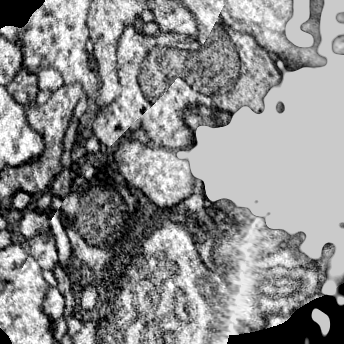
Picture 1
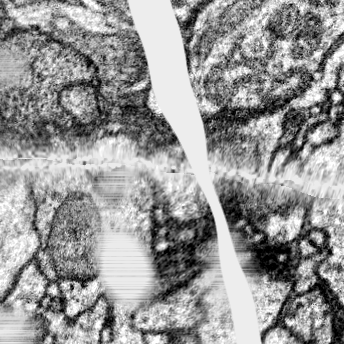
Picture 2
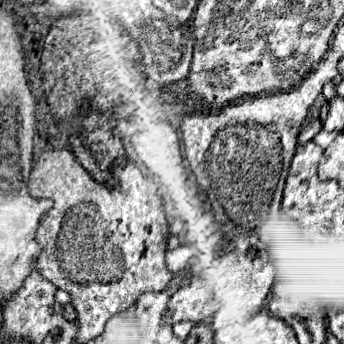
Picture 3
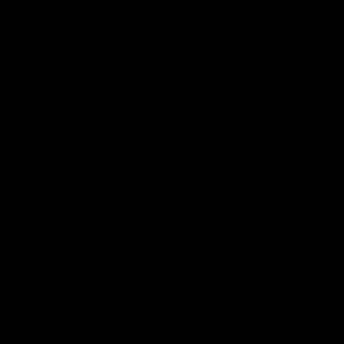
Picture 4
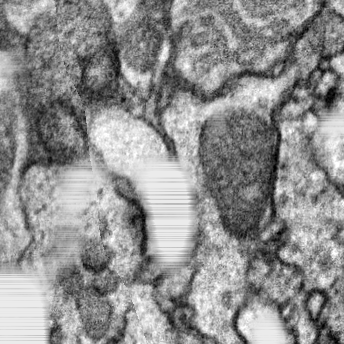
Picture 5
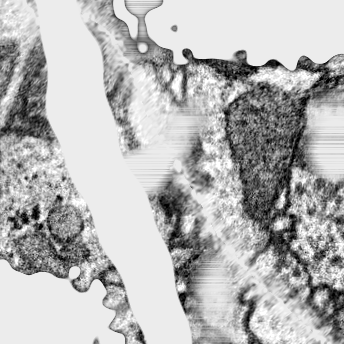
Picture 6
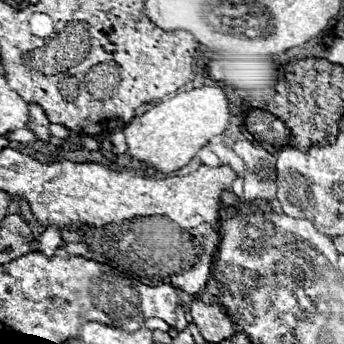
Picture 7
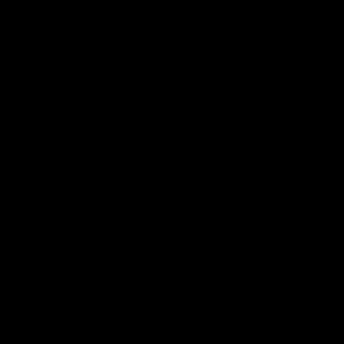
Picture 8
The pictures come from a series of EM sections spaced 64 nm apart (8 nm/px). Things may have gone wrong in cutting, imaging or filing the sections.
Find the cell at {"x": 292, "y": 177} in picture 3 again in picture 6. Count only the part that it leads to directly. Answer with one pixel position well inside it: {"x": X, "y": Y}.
{"x": 330, "y": 219}

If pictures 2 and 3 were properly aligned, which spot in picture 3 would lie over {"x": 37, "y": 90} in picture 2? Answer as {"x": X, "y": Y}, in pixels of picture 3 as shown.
{"x": 94, "y": 85}

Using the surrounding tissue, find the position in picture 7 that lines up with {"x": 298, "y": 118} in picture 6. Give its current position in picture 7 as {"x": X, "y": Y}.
{"x": 150, "y": 279}

